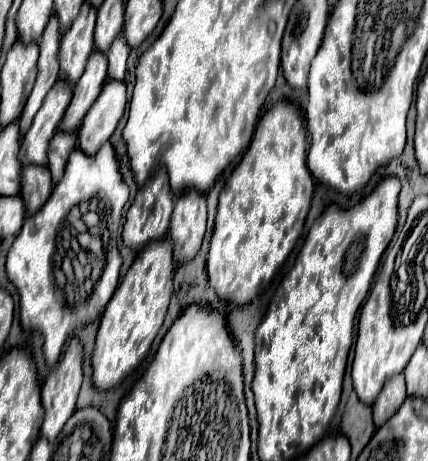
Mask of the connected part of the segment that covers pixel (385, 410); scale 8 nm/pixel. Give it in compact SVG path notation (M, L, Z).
M395 375L391 377L383 391L379 393L379 397L375 399L375 405L373 405L373 419L375 419L375 425L381 427L399 407L401 403L405 401L405 377L403 375Z

